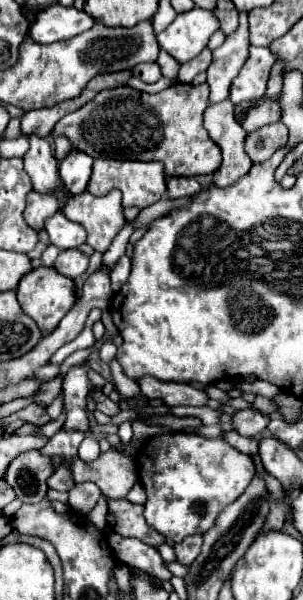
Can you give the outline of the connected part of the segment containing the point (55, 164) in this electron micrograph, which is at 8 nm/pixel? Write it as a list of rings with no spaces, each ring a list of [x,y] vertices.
[[[31,136],[29,140],[31,148],[23,156],[23,160],[25,160],[25,172],[33,182],[33,190],[39,194],[57,196],[59,212],[63,212],[71,194],[67,194],[67,188],[63,186],[63,180],[59,176],[59,160],[53,156],[49,144],[43,138]]]

